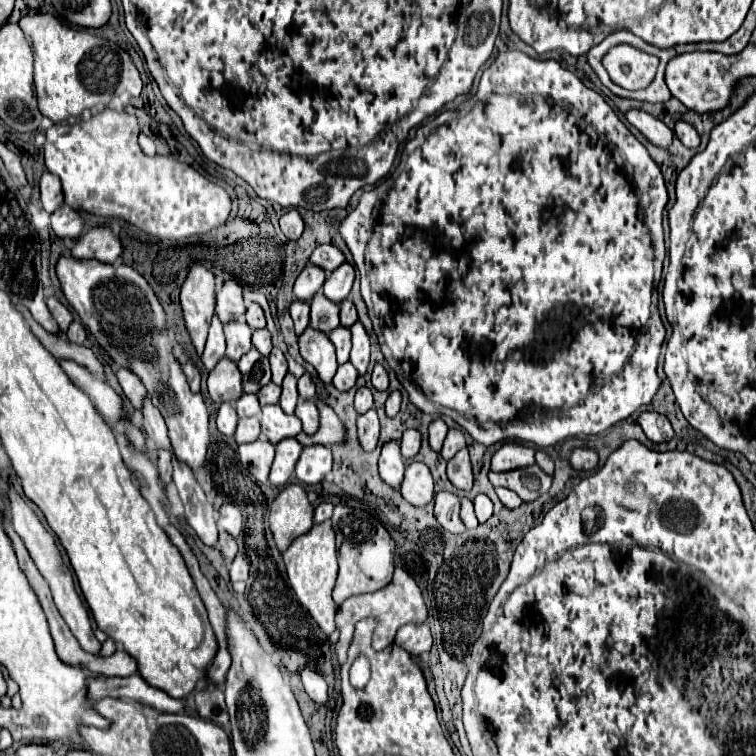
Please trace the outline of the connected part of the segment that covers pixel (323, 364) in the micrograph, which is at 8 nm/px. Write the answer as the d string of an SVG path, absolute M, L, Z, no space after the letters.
M307 328L299 336L299 348L303 360L317 370L319 378L325 384L331 384L331 378L335 376L337 370L337 360L335 360L335 346L331 344L329 336L319 330Z

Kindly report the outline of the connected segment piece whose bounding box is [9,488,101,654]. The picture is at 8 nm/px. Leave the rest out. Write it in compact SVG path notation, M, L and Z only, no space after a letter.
M9 488L9 502L11 502L11 518L13 518L13 528L15 532L21 536L21 540L25 542L25 548L29 550L35 566L39 568L39 572L43 574L43 578L47 580L49 588L51 588L51 594L53 594L53 600L55 600L55 606L59 610L59 614L63 616L63 620L67 622L67 626L71 628L71 632L75 634L75 638L79 640L81 648L85 652L91 652L91 654L99 654L99 648L101 648L101 642L95 638L93 634L93 628L91 628L91 620L89 620L89 614L87 614L87 608L83 606L79 594L75 592L75 586L73 586L73 576L69 572L69 568L65 566L63 558L61 558L61 552L55 544L55 538L51 532L45 530L45 526L41 524L41 520L37 518L37 514L27 506L27 502L15 492L15 488Z

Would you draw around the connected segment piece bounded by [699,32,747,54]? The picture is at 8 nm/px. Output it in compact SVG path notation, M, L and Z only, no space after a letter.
M735 32L727 42L701 42L699 50L709 50L709 52L721 52L721 54L737 54L747 46L747 42L739 42L739 32Z

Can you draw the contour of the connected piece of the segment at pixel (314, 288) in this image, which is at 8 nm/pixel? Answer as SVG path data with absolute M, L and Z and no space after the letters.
M307 264L303 268L303 272L297 276L297 282L295 282L295 288L293 288L293 294L297 300L303 300L303 302L309 302L323 286L325 282L325 272L315 268L313 264Z

